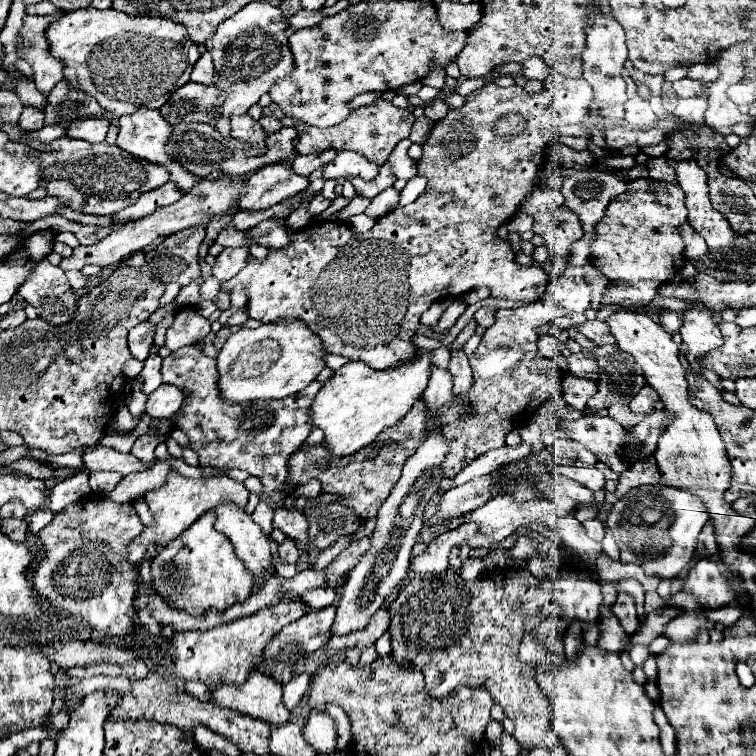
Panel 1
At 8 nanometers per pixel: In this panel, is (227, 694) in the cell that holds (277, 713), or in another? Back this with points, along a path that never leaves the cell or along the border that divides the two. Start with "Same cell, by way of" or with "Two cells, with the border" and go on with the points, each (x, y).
Same cell, by way of (252, 706)

